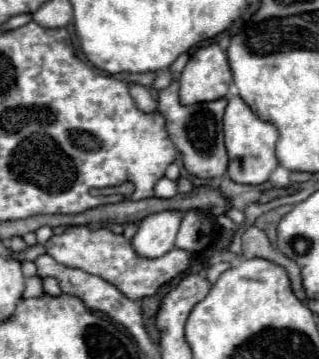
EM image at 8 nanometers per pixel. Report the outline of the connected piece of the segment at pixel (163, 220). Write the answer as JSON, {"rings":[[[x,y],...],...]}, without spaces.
{"rings":[[[179,211],[153,213],[139,221],[139,229],[131,239],[135,253],[145,259],[155,259],[171,251],[175,235],[179,231],[179,223],[181,223]]]}

